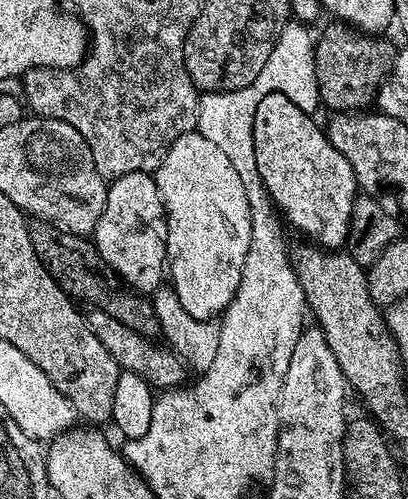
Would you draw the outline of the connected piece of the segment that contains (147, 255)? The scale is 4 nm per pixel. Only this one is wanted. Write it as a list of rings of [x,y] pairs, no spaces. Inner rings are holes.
[[[132,172],[109,183],[104,212],[100,212],[92,241],[102,259],[131,290],[150,296],[163,285],[168,270],[166,206],[162,203],[153,174]]]

